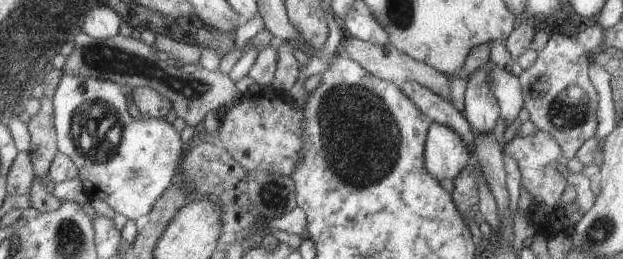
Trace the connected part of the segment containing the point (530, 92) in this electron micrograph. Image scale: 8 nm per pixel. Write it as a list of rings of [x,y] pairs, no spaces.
[[[598,24],[584,26],[572,35],[556,30],[550,35],[546,47],[537,52],[534,65],[525,69],[519,77],[524,107],[530,114],[530,120],[540,131],[550,134],[558,142],[564,162],[575,157],[582,144],[596,135],[598,93],[588,77],[588,67],[592,51],[602,45],[603,33]]]

